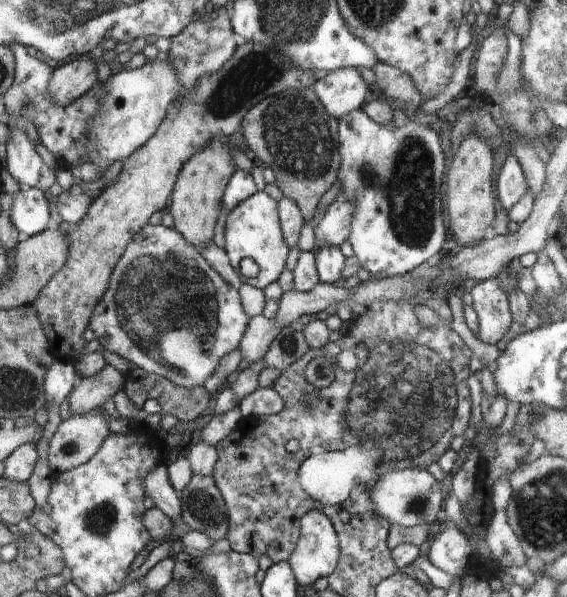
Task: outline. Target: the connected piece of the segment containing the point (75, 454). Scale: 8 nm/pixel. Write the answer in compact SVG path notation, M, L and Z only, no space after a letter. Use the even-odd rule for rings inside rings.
M103 411L74 414L63 420L49 442L48 459L51 469L65 472L90 461L103 444L104 438L111 433L108 422L109 417Z

